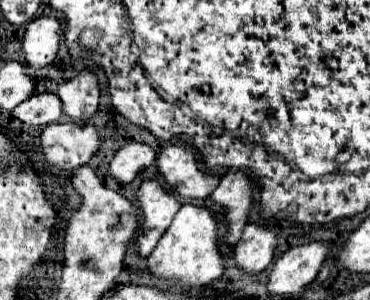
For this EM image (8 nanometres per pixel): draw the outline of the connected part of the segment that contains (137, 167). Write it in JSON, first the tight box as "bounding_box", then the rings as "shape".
{"bounding_box":[112,143,156,183],"shape":[[[128,143],[120,147],[112,159],[112,177],[118,183],[134,181],[146,167],[154,165],[156,153],[146,143]]]}

